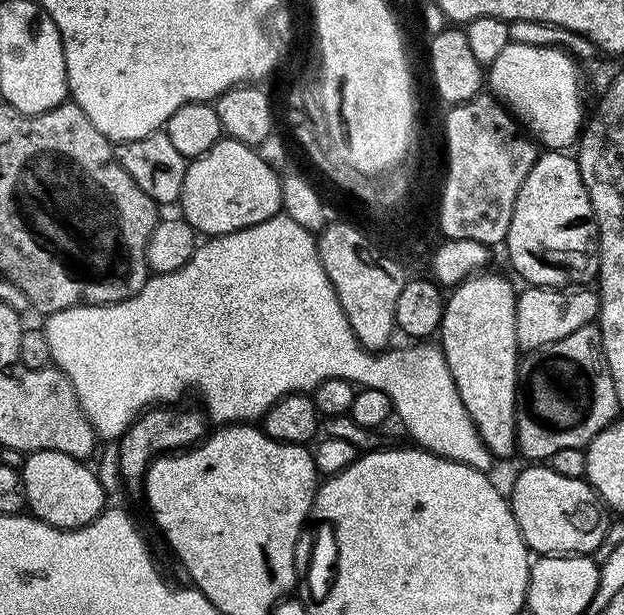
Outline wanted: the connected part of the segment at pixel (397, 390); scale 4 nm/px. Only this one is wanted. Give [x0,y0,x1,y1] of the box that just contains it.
[43,213,495,472]

